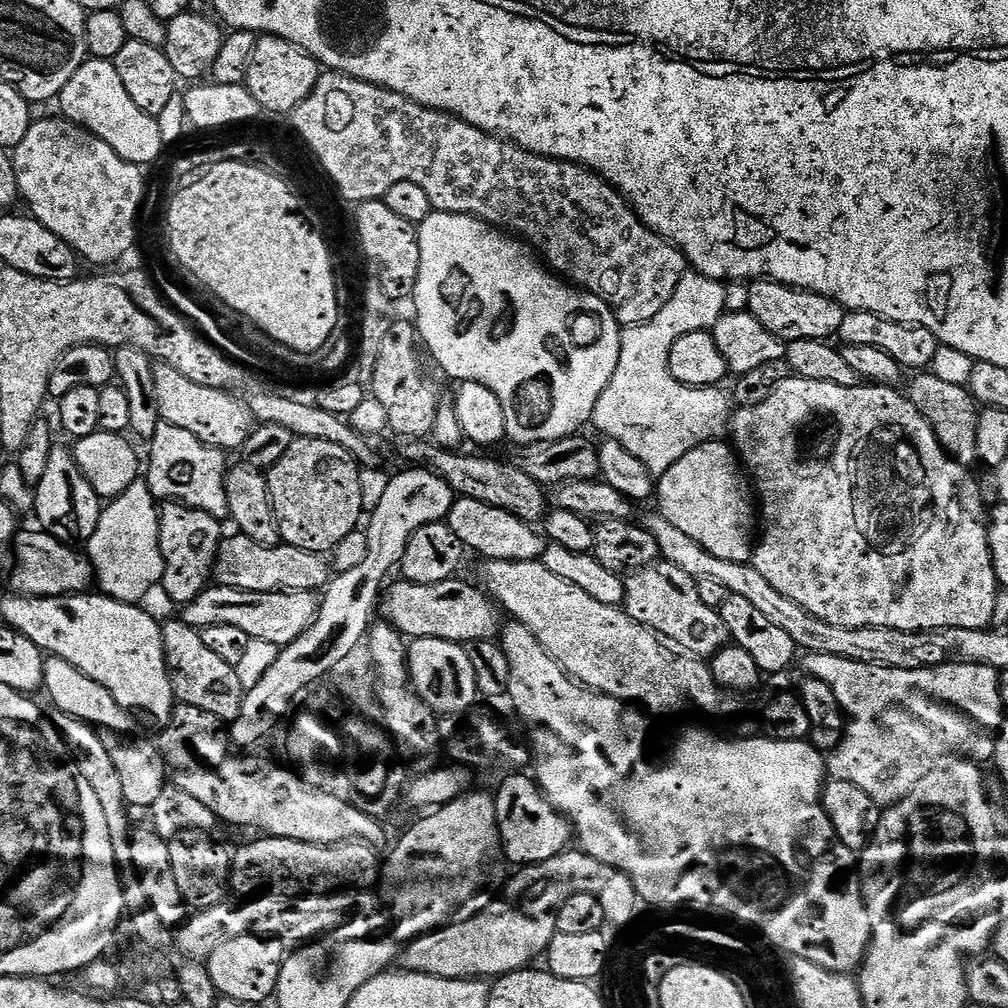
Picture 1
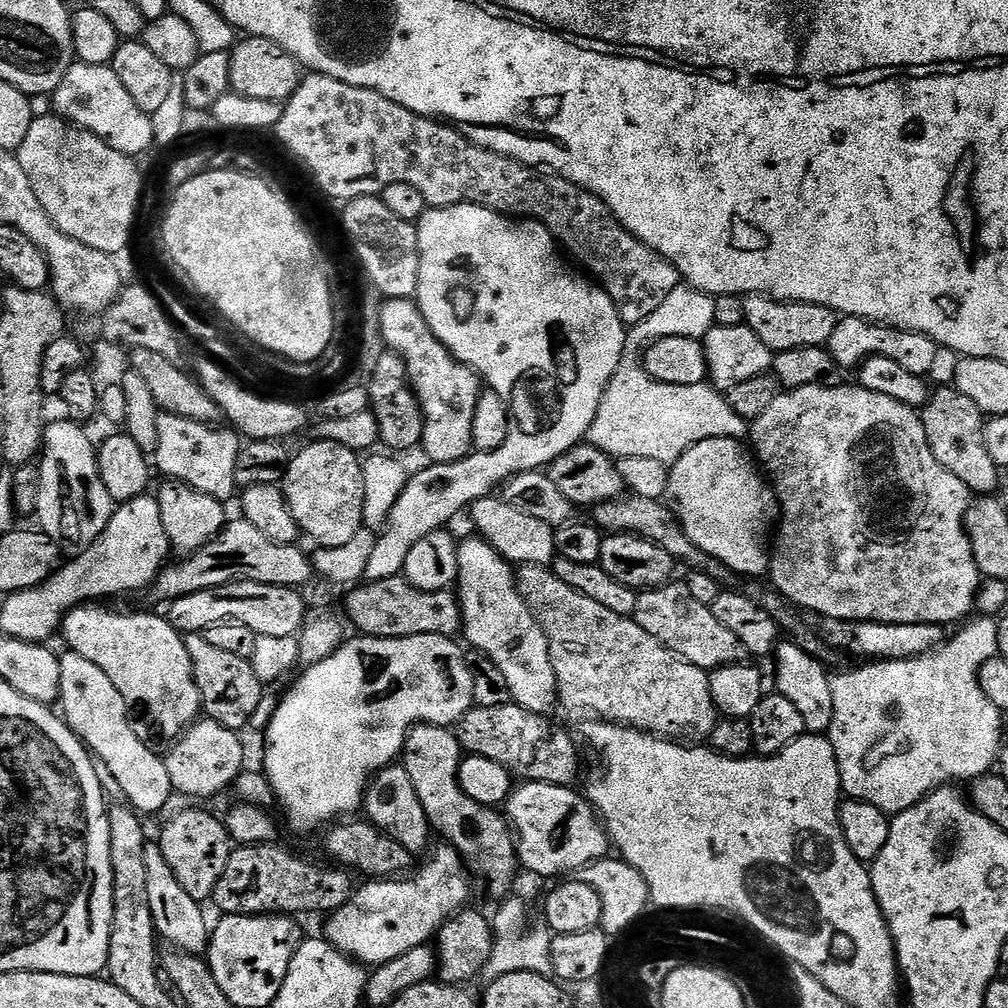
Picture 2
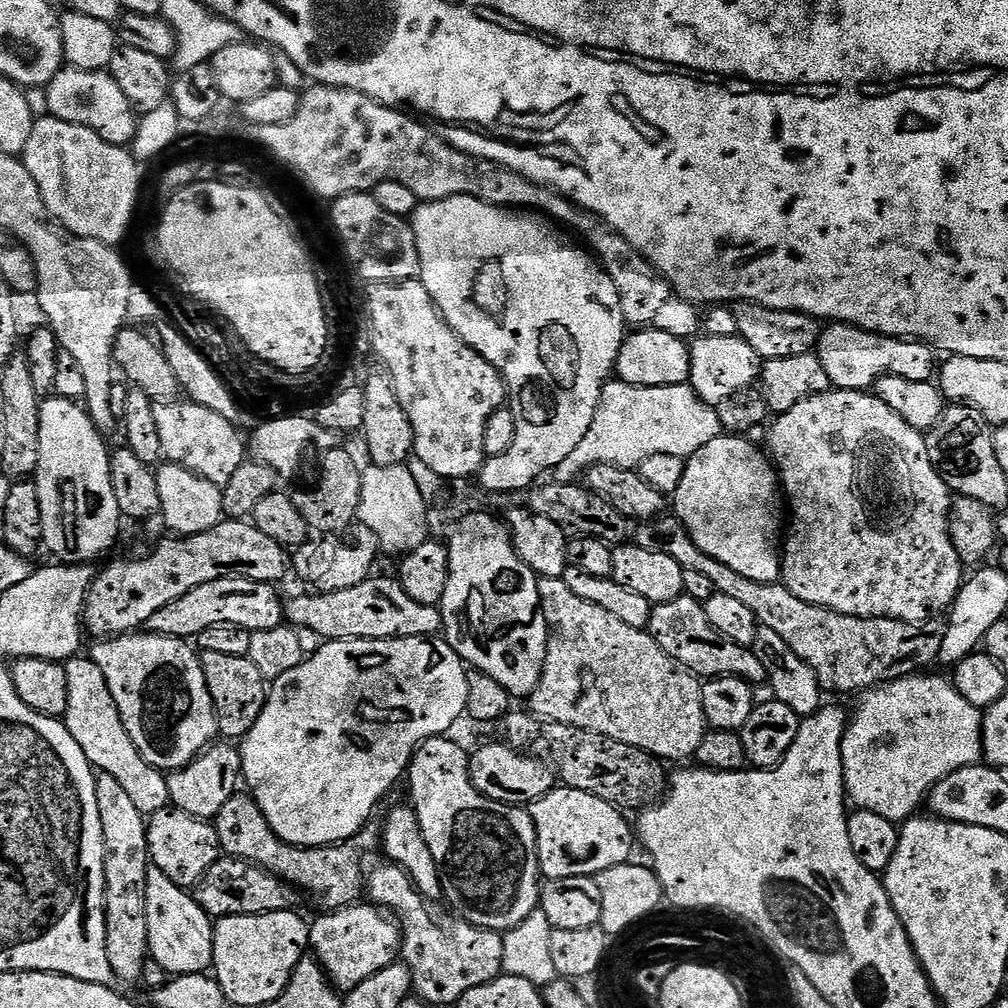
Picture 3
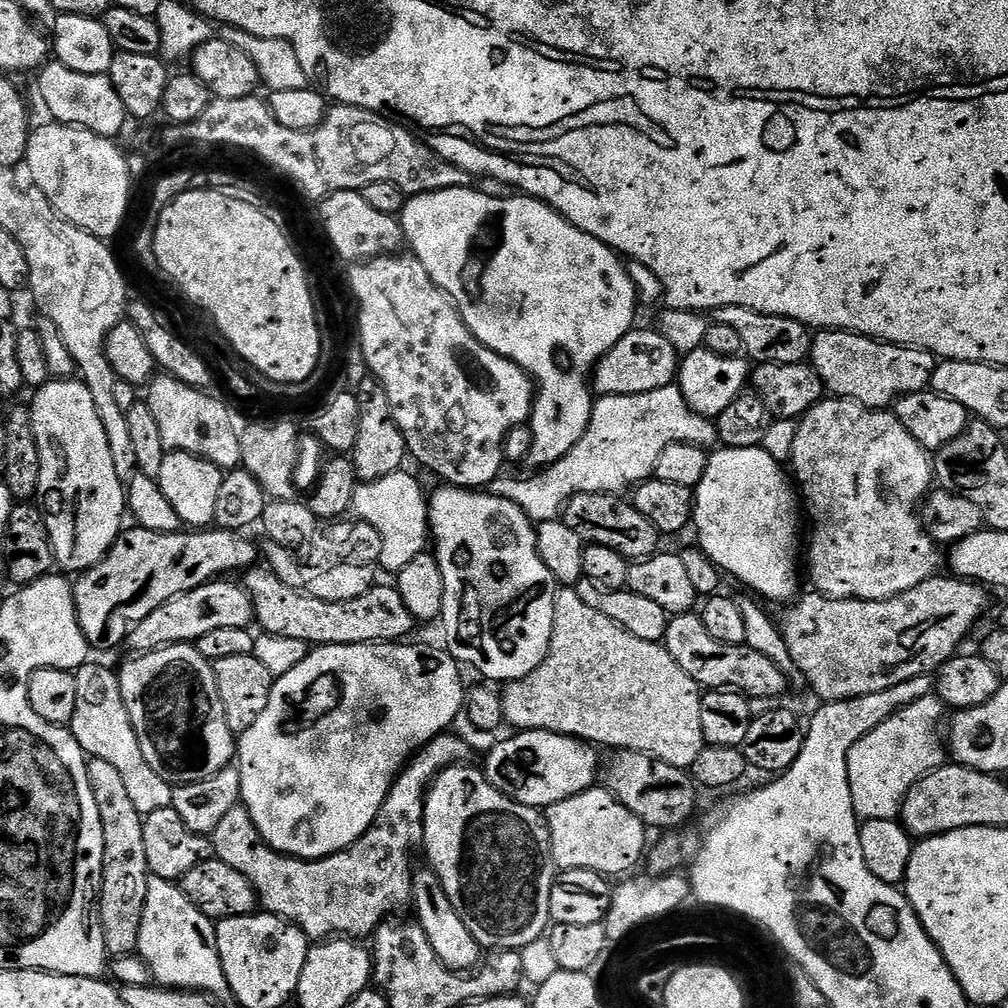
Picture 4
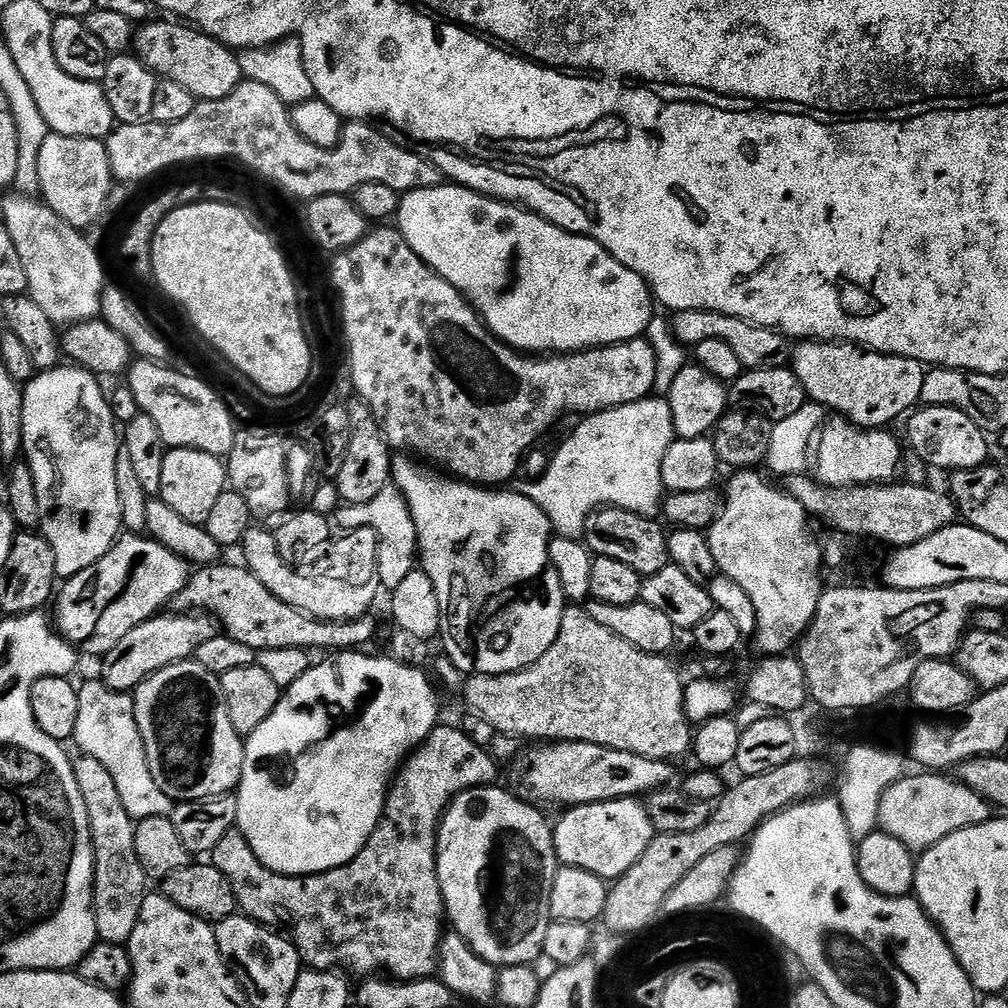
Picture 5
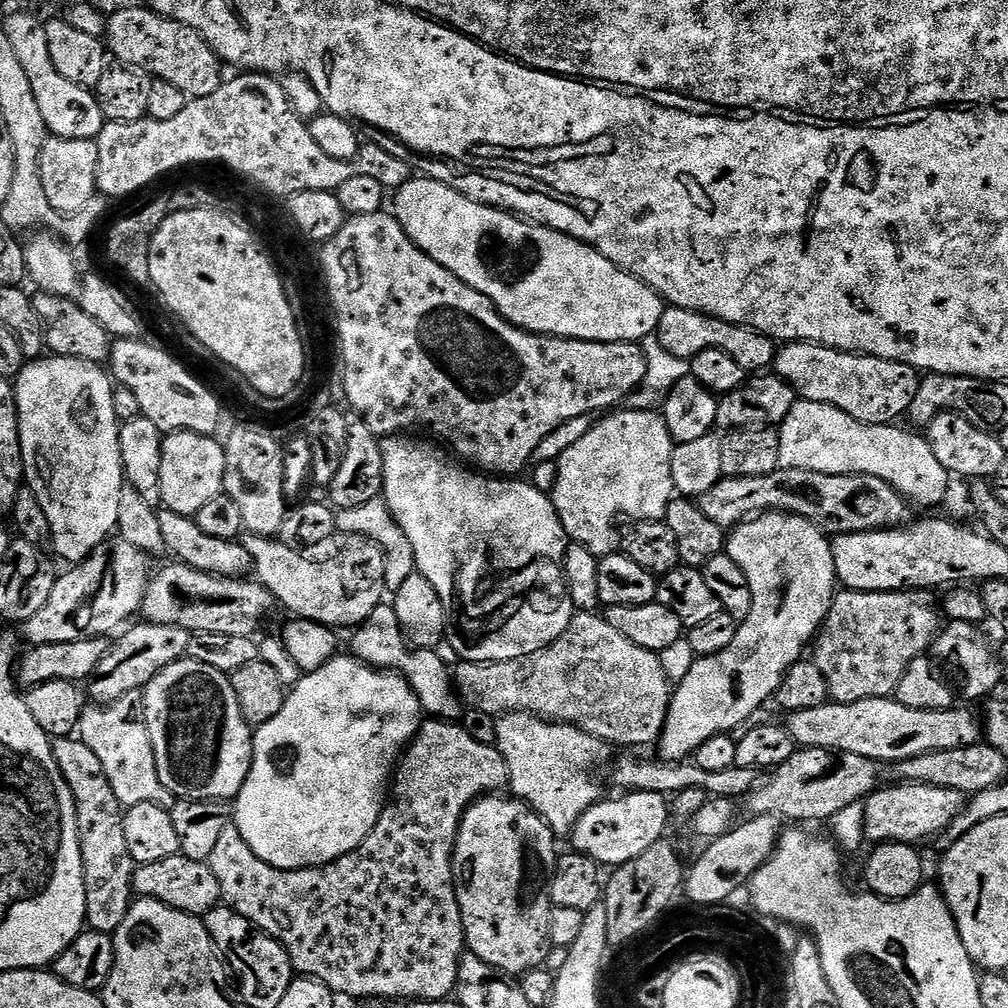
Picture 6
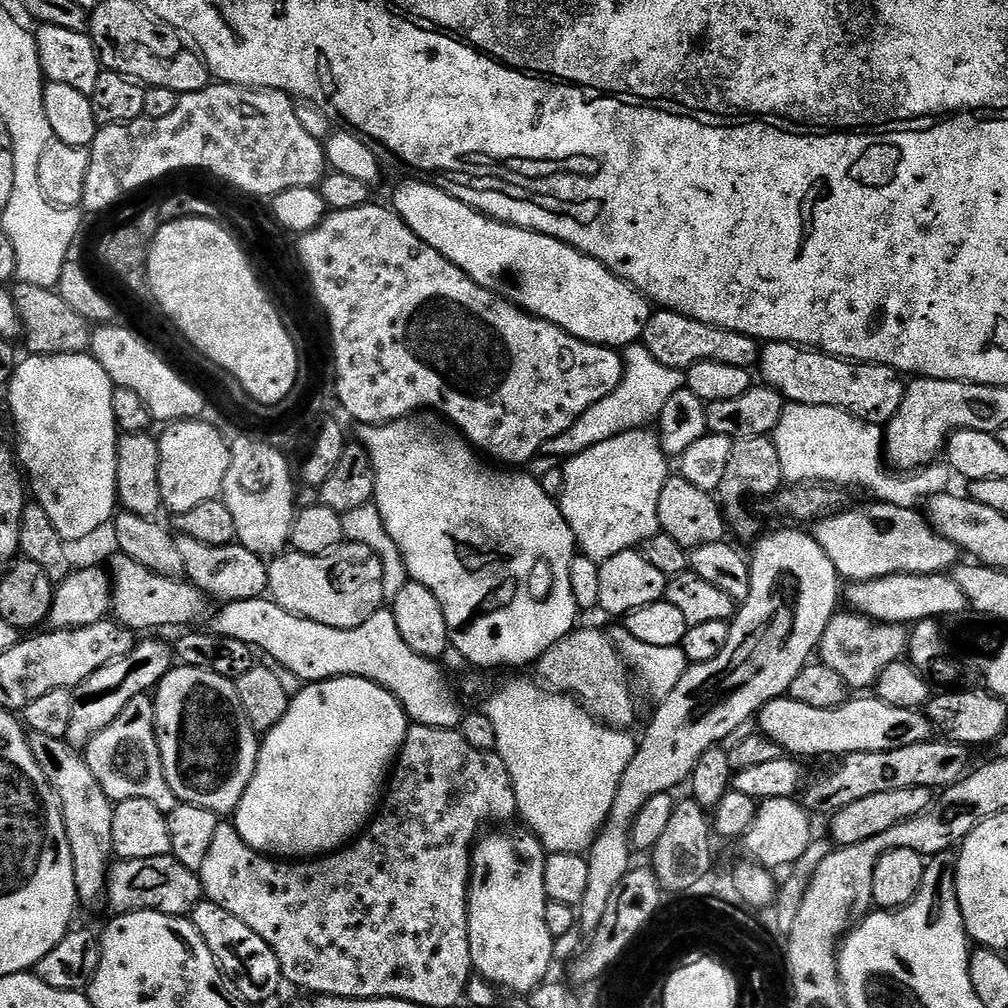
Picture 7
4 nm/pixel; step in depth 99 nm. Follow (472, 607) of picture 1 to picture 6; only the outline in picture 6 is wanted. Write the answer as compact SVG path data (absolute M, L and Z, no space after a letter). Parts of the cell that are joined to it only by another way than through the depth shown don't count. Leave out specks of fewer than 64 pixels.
M172 562L169 568L161 572L159 569L148 581L142 616L149 624L182 626L182 630L193 634L255 637L260 623L277 608L276 599L270 590L266 590L255 579L215 576Z

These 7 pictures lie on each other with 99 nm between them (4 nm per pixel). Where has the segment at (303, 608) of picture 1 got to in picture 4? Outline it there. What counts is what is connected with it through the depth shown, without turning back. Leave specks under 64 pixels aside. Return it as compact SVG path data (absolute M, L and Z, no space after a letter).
M217 578L210 584L198 586L186 594L178 594L174 598L170 598L170 602L158 606L158 610L154 610L154 614L142 618L142 622L138 622L138 626L134 626L134 630L126 641L126 648L129 648L129 653L153 652L159 648L167 648L169 644L192 644L198 638L202 638L202 634L210 634L210 630L219 630L226 626L248 628L254 620L252 599L248 597L248 592L239 583L227 584L226 581L227 579Z

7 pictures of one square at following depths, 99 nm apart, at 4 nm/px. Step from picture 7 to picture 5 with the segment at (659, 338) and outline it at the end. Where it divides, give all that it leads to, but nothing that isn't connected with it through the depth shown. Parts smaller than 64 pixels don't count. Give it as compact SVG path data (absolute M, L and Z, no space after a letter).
M682 310L671 317L670 323L678 342L682 345L695 346L708 341L709 338L726 342L728 346L733 347L734 354L738 354L738 359L744 363L745 369L786 368L791 365L793 341L774 328L764 328L750 320L714 310Z

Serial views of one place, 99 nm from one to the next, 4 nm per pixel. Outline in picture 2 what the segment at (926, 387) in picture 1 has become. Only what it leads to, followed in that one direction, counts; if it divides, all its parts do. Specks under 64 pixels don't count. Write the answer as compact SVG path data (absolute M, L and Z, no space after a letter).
M955 386L940 388L931 393L928 403L920 412L920 420L926 430L926 438L930 442L930 450L934 450L934 458L954 478L962 478L962 482L973 494L992 494L1000 484L1001 469L997 468L994 458L990 458L990 450L986 450L984 441L984 425L986 417L981 408L974 406L966 394L962 394Z

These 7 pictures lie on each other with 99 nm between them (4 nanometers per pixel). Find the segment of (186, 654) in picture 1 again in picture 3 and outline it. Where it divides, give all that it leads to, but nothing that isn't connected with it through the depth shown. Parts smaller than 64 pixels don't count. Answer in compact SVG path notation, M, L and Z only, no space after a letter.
M200 652L199 657L202 674L206 674L210 698L214 702L214 710L220 727L219 735L232 742L239 741L247 736L254 722L258 722L268 701L270 688L262 670L258 670L258 666L254 666L254 662L247 656Z

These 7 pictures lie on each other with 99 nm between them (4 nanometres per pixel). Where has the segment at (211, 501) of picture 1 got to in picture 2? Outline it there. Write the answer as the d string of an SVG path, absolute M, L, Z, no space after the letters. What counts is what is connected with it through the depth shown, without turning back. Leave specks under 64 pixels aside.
M161 411L158 418L158 450L154 453L154 468L168 480L176 480L194 490L202 490L202 494L210 494L215 500L228 502L228 499L232 495L235 497L238 492L234 466L238 462L241 447L241 437L231 427L219 428Z

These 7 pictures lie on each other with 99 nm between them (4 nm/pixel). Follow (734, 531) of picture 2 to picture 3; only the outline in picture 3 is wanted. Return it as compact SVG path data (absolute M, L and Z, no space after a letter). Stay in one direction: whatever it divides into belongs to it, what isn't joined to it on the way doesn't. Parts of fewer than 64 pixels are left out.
M722 434L718 438L714 438L714 442L706 442L706 446L702 446L702 450L698 450L696 453L694 453L694 455L690 457L687 463L685 463L684 477L682 478L682 482L678 486L678 490L674 494L674 512L675 515L680 517L680 520L686 526L686 530L694 538L694 542L698 546L702 546L702 550L706 550L706 554L710 554L714 558L718 558L718 562L726 562L726 566L730 566L730 570L738 570L738 574L744 575L745 578L754 578L754 582L766 582L767 584L774 584L780 580L780 561L782 559L782 528L780 532L780 507L782 509L785 507L786 500L785 497L782 495L782 485L780 483L780 478L771 459L769 459L769 457L765 455L763 451L761 451L762 453L760 453L759 450L756 449L755 446L752 445L751 442L748 440L751 439L745 438L743 435L740 434Z

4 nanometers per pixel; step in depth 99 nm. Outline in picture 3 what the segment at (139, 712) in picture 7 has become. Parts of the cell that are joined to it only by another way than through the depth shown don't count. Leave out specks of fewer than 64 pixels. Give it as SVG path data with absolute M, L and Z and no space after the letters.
M73 658L66 664L70 682L70 706L62 717L64 725L70 730L74 742L82 746L82 754L86 754L93 769L115 778L125 788L126 795L134 801L134 806L138 806L140 813L146 818L150 817L158 810L169 807L168 777L159 768L150 766L142 754L138 754L138 746L134 746L130 734L126 734L126 726L122 726L114 694L110 694L110 686L106 686L106 674L102 674L102 670L98 670L90 658L80 659Z

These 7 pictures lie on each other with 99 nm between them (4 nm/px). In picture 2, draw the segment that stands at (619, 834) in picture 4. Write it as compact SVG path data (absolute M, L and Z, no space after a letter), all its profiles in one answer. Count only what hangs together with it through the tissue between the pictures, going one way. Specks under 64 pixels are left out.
M531 782L513 787L506 801L506 819L518 841L516 855L523 871L525 868L536 876L564 878L579 873L581 868L587 868L594 861L603 860L609 855L608 829L596 815L596 809L576 790L575 787L562 784Z

